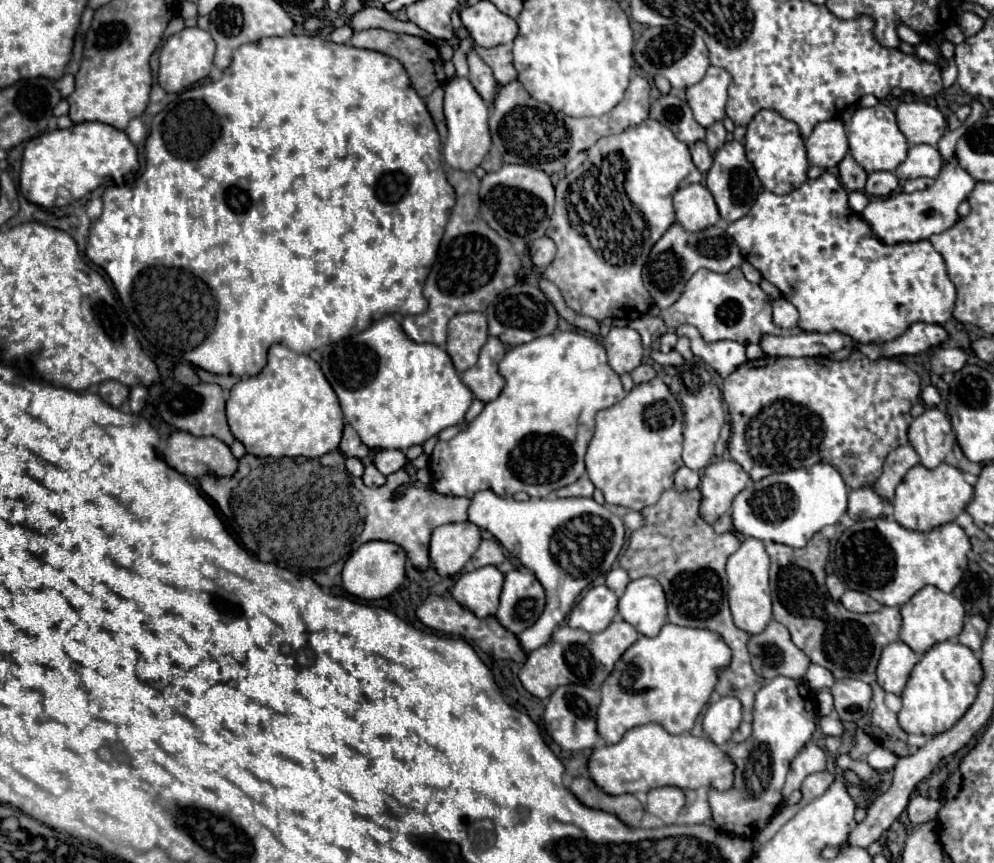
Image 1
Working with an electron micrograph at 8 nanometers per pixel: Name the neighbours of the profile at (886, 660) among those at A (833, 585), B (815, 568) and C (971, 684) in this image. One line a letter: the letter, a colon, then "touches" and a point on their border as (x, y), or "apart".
A: apart
B: touches (882, 650)
C: touches (909, 677)

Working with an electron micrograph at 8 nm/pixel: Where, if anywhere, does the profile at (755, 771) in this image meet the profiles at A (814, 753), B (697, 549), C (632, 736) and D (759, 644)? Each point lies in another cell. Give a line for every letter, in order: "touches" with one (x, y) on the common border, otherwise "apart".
A: touches (789, 767)
B: touches (755, 696)
C: touches (732, 778)
D: touches (785, 676)

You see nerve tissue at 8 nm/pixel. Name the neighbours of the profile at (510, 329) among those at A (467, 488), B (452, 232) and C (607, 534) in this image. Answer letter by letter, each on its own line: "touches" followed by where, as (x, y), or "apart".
A: touches (534, 338)
B: touches (501, 292)
C: apart

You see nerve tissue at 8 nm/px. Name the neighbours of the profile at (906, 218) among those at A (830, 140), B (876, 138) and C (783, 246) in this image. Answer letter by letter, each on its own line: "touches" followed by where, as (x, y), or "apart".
A: apart
B: apart
C: touches (883, 241)

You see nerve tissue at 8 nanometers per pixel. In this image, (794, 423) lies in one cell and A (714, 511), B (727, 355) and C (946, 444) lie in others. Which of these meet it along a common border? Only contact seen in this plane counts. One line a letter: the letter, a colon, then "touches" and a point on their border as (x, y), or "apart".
A: touches (740, 466)
B: touches (734, 370)
C: touches (907, 431)

